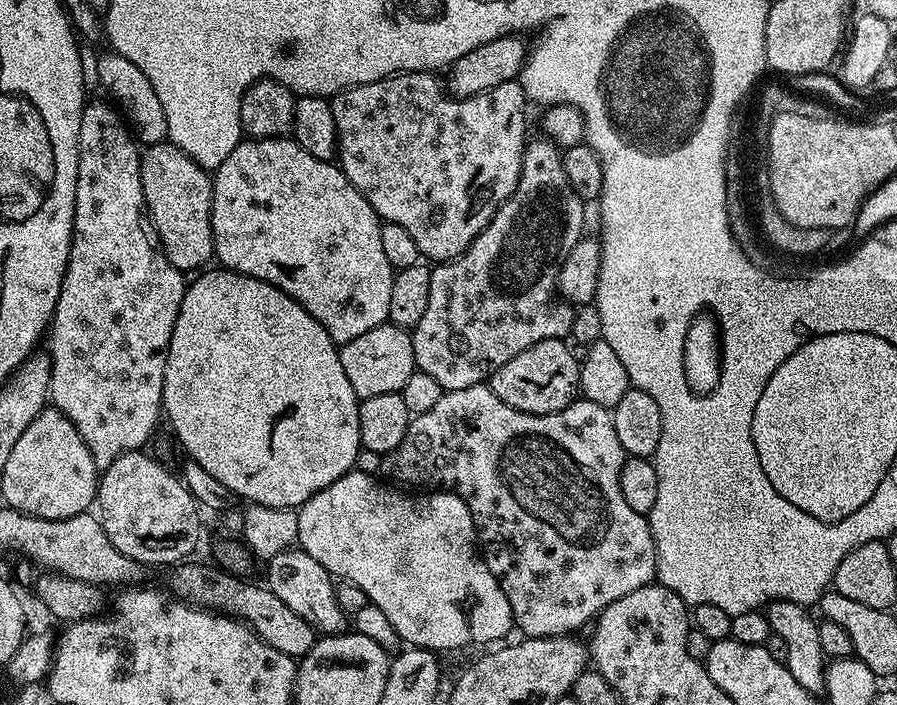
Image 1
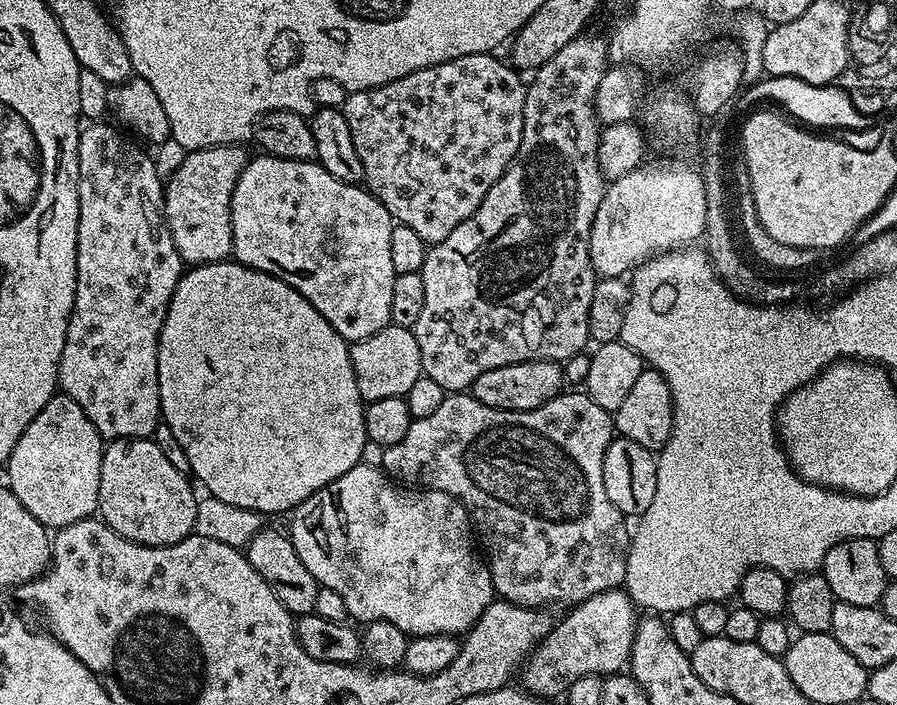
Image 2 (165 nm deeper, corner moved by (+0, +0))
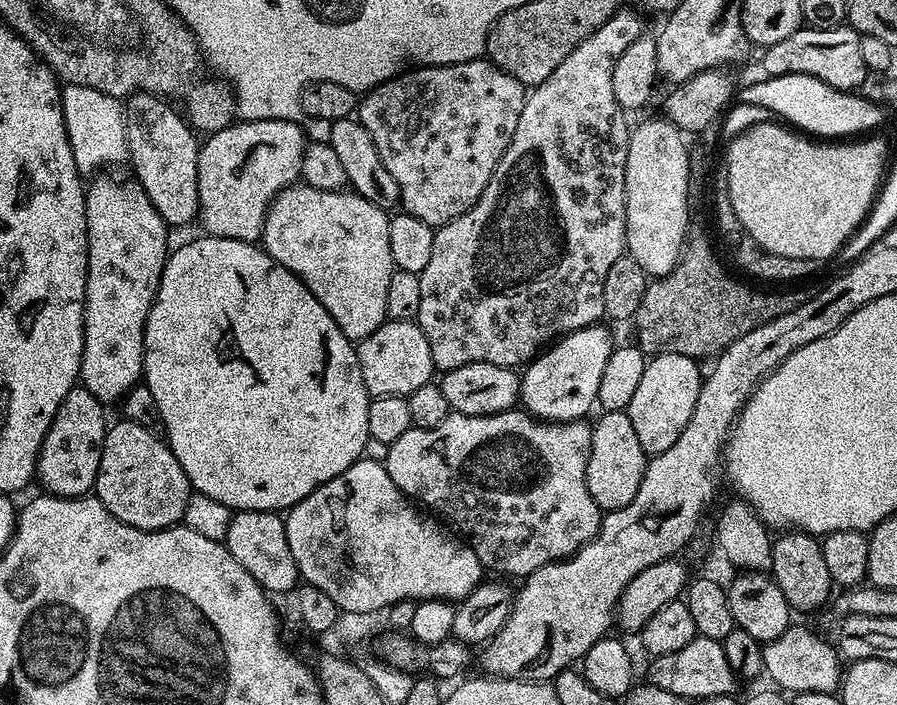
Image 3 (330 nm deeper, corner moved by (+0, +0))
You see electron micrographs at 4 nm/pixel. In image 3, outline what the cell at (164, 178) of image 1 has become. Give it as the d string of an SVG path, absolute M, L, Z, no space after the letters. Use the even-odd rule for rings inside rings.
M240 120L211 133L200 144L198 154L198 224L209 236L234 238L257 243L263 237L268 208L283 188L290 188L300 180L306 137L304 129L294 120Z

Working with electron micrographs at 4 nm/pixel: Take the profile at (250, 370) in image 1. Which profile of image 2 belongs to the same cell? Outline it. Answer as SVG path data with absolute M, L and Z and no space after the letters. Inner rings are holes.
M231 259L220 260L217 264L197 264L181 275L178 286L170 298L164 325L158 342L158 390L160 391L160 415L163 423L170 426L170 434L182 446L192 467L191 475L204 483L204 492L214 499L222 499L233 506L246 507L261 514L268 512L291 513L306 498L322 490L330 482L342 478L346 470L360 463L362 446L368 435L364 429L366 401L360 396L358 382L352 369L352 353L349 341L336 333L334 326L310 306L298 290L286 282L274 278L257 268L248 268Z

